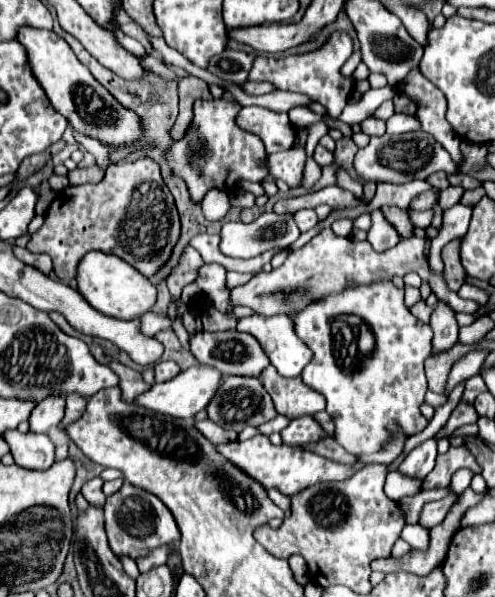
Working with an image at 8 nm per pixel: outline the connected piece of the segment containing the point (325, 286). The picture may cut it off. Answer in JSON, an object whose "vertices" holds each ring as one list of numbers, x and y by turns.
{"vertices":[[327,227,311,243,293,251,279,269,275,269,271,273,263,271,263,273,259,273,259,277,253,277,249,283,235,287,229,297,227,315,231,315,233,307,237,307,237,305,247,305,263,315,279,315,279,313,289,315,289,313,295,313,295,309,303,309,303,305,307,305,327,293,343,289,343,285,347,281,371,283,371,281,391,279,393,275,403,277,409,271,417,271,417,275,425,283,429,283,429,287,437,295,437,299,451,305,451,309,455,309,457,313,475,313,479,309,479,305,475,301,465,301,457,293,453,293,447,287,443,273,437,273,437,275,431,273,429,259,425,255,425,245,427,245,427,235,413,237,411,241,399,241,393,249,389,249,385,253,375,253,367,241,357,243,357,241,351,241,345,237,337,237,331,231,331,227]]}

